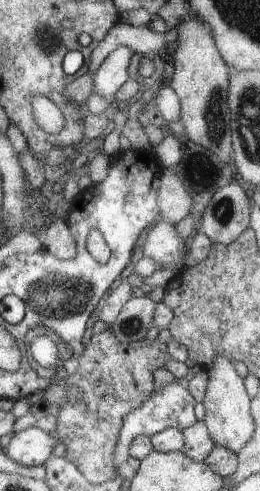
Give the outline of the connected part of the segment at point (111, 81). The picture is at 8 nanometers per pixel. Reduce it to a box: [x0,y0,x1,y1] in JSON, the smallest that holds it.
[90,46,132,104]

